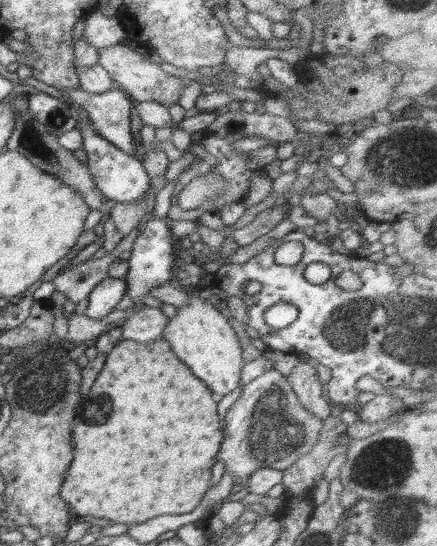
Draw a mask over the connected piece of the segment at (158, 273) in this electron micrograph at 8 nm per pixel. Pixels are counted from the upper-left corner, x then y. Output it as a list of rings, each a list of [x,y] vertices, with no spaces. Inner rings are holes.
[[[149,210],[143,218],[144,225],[140,229],[140,234],[135,238],[132,246],[131,256],[127,260],[129,271],[125,278],[128,286],[128,295],[131,300],[140,301],[145,295],[150,294],[153,288],[157,286],[171,283],[173,278],[172,266],[174,245],[172,245],[173,237],[171,236],[170,227],[164,218],[151,217],[153,210]]]

